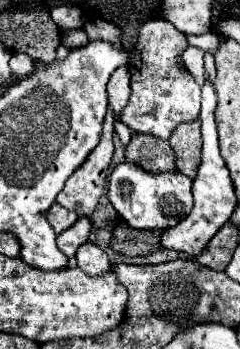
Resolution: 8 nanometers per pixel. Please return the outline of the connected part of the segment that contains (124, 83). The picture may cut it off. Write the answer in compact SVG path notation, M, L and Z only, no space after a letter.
M119 67L111 79L109 79L109 85L107 85L107 93L109 93L109 107L119 113L127 101L129 101L129 71L127 67Z

